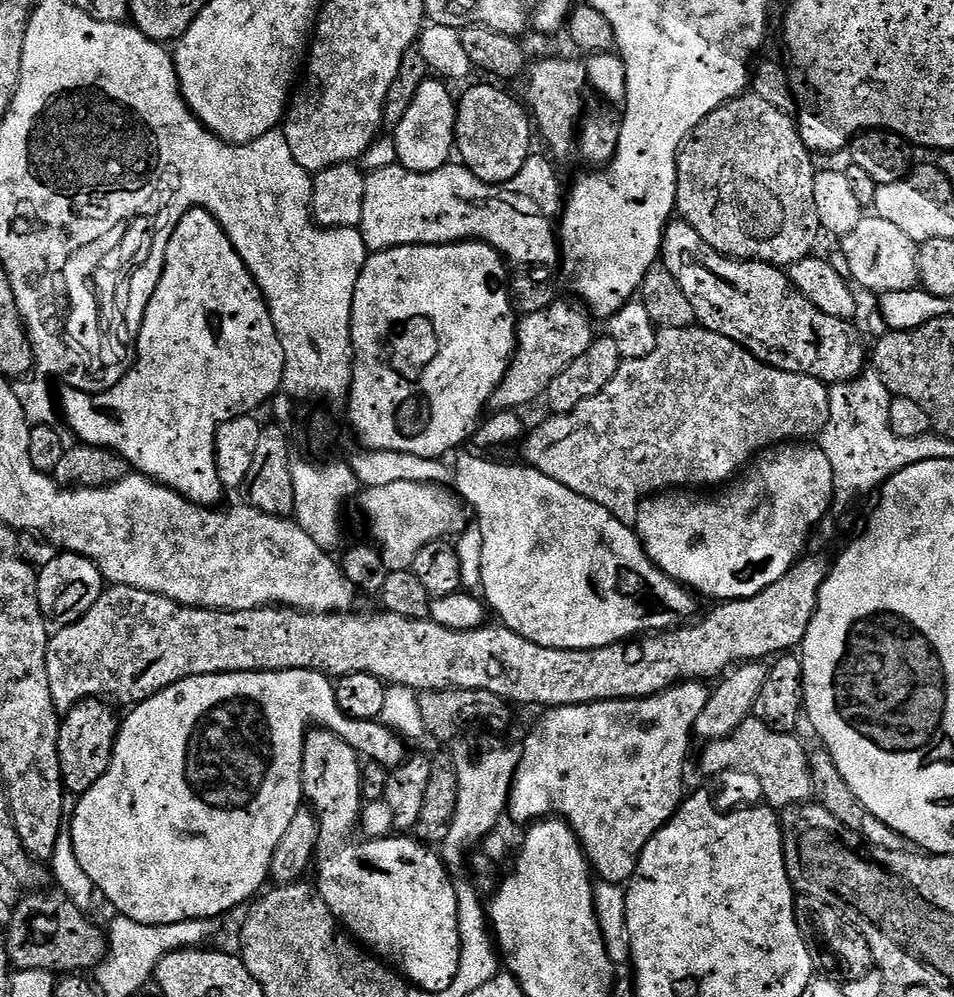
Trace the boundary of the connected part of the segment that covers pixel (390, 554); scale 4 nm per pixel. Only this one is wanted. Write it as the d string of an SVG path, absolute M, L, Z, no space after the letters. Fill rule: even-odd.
M390 482L390 486L364 488L359 493L360 508L372 527L371 539L382 549L389 572L407 572L422 546L435 540L447 541L465 531L465 505L455 491L447 492L439 483Z

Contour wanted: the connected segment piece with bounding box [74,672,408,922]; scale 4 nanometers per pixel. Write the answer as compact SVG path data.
M219 672L213 676L182 680L174 688L166 689L159 696L152 696L139 705L132 720L123 721L122 734L116 737L116 751L108 767L108 774L101 778L90 792L85 792L76 803L76 832L74 843L78 862L84 864L86 874L99 895L108 896L116 904L117 913L131 920L145 922L171 922L173 920L210 920L216 912L232 912L244 896L255 897L261 891L260 880L270 876L270 858L276 849L276 842L289 828L292 816L302 811L302 785L300 762L302 759L302 738L310 731L308 720L342 738L356 754L369 763L393 770L404 763L408 756L405 743L378 720L356 719L344 714L334 702L334 684L320 672Z

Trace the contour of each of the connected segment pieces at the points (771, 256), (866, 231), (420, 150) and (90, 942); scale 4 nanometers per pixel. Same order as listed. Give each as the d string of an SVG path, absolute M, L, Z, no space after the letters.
M751 90L726 102L718 110L714 110L698 127L693 128L691 136L685 140L676 154L676 212L679 219L685 220L706 243L723 256L731 256L733 260L761 260L763 264L791 266L813 255L816 235L821 235L820 219L816 216L814 206L814 178L817 169L812 168L813 153L802 142L797 121L789 113L774 110L763 98L758 98Z
M875 214L861 217L850 234L841 239L841 255L851 281L859 287L883 294L915 289L919 283L917 253L914 242L898 226Z
M429 78L422 82L422 86L418 86L418 94L414 94L414 102L410 106L410 110L406 110L406 114L402 118L400 124L395 125L394 139L396 141L396 150L399 167L410 170L411 172L433 172L444 167L454 156L454 145L456 142L456 105L457 101L452 100L452 96L448 93L449 85L440 78Z
M48 891L25 895L28 897L13 907L12 920L6 926L11 967L21 972L42 970L53 974L84 974L99 968L110 947L106 932L104 936L98 925L84 917L85 909L74 906L67 896Z

